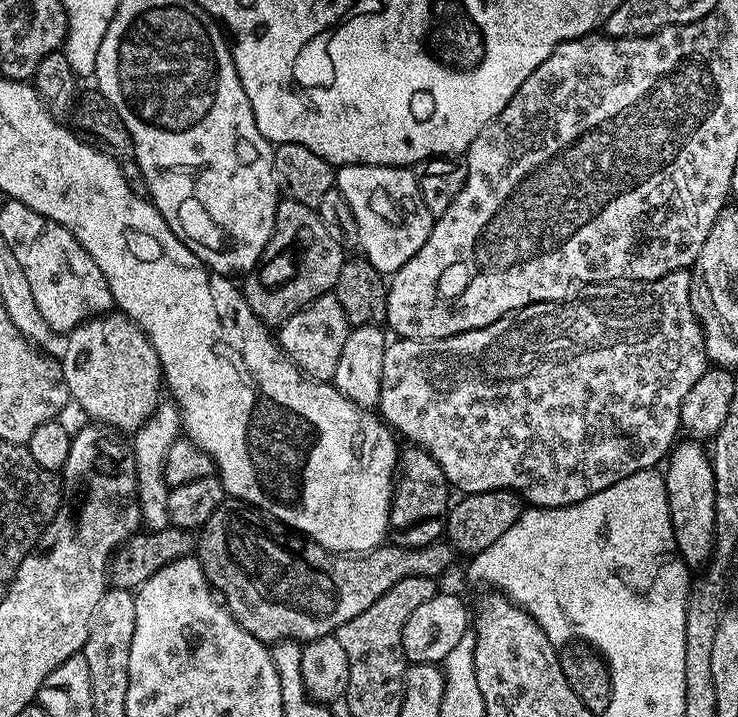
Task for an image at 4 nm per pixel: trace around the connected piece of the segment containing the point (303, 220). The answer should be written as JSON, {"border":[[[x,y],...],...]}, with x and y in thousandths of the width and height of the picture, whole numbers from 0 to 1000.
{"border":[[[381,278],[374,287],[366,338],[358,344],[344,378],[329,386],[328,406],[339,432],[344,432],[352,446],[364,455],[378,455],[432,413],[446,411],[467,364],[467,347],[447,332],[425,290]]]}

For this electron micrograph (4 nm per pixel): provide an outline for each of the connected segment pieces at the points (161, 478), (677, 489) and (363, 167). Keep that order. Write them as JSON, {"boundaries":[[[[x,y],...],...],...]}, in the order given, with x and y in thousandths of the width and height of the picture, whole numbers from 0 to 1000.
{"boundaries":[[[[215,562],[194,594],[184,600],[179,615],[182,654],[182,682],[187,686],[184,693],[190,707],[194,735],[199,741],[213,742],[230,734],[228,675],[224,672],[224,644],[230,625],[244,611],[247,587],[243,570],[234,562]]],[[[917,618],[904,637],[905,658],[898,660],[902,689],[908,700],[908,728],[913,734],[916,766],[934,794],[943,795],[947,787],[967,775],[970,746],[967,745],[967,717],[970,715],[970,685],[967,683],[967,656],[953,618]]],[[[469,229],[457,233],[454,243],[454,262],[474,282],[474,293],[480,293],[492,356],[516,382],[538,379],[572,349],[588,311],[577,282],[572,282],[562,238],[528,229]]]]}

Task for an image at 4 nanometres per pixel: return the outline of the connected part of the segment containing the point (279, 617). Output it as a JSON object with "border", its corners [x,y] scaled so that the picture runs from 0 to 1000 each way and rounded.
{"border":[[[305,700],[290,711],[290,717],[285,717],[285,722],[279,722],[276,735],[270,738],[263,770],[283,815],[301,833],[322,873],[364,901],[377,893],[416,895],[449,887],[457,876],[474,868],[474,862],[485,862],[491,851],[507,845],[507,840],[512,840],[528,817],[545,812],[545,806],[596,806],[611,789],[615,777],[615,766],[606,756],[579,759],[570,764],[541,764],[538,759],[526,756],[497,773],[457,773],[378,728],[364,728],[356,714],[324,700]]]}

